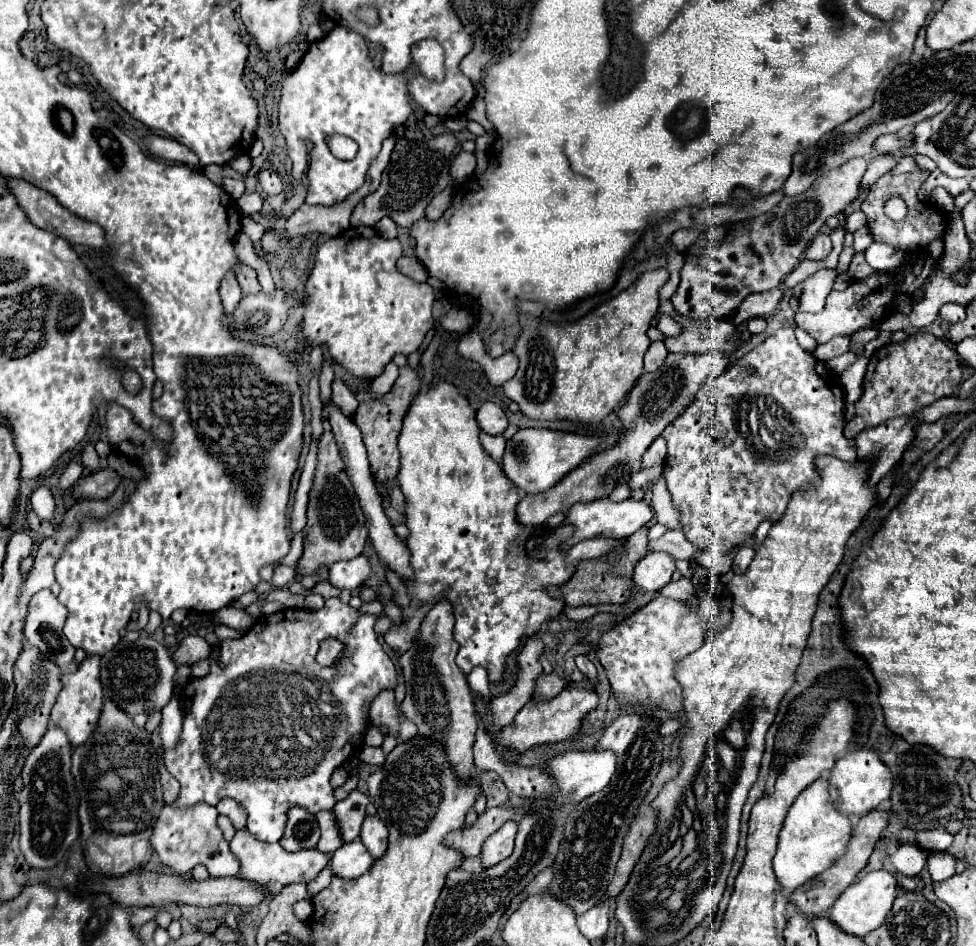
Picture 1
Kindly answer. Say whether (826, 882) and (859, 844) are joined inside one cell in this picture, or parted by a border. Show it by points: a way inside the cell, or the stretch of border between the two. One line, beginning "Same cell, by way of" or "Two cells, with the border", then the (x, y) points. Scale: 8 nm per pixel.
Same cell, by way of (843, 866)

